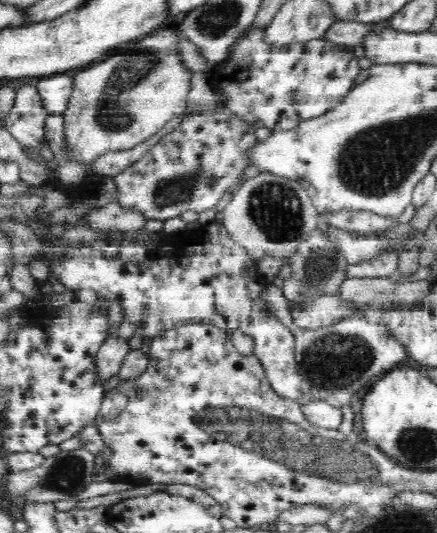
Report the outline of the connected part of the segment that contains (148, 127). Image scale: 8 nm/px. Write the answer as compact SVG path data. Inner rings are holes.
M164 27L153 32L149 36L145 36L143 40L137 40L133 46L131 46L132 43L129 43L125 48L121 48L121 52L111 54L109 58L105 58L105 60L101 60L101 62L97 62L97 64L91 64L87 70L79 70L79 72L75 72L75 76L73 76L74 88L72 96L69 100L67 110L63 112L63 117L65 117L65 139L69 142L69 150L71 150L71 156L73 156L73 158L77 158L77 160L81 160L81 162L85 162L85 164L91 164L95 156L105 154L105 152L109 152L109 150L127 150L127 148L133 148L133 146L141 144L141 142L147 140L147 138L153 136L156 132L159 132L169 120L179 115L183 115L183 112L187 108L187 99L193 72L188 70L182 62L178 48L180 40L181 37L180 34L178 34L177 29Z

